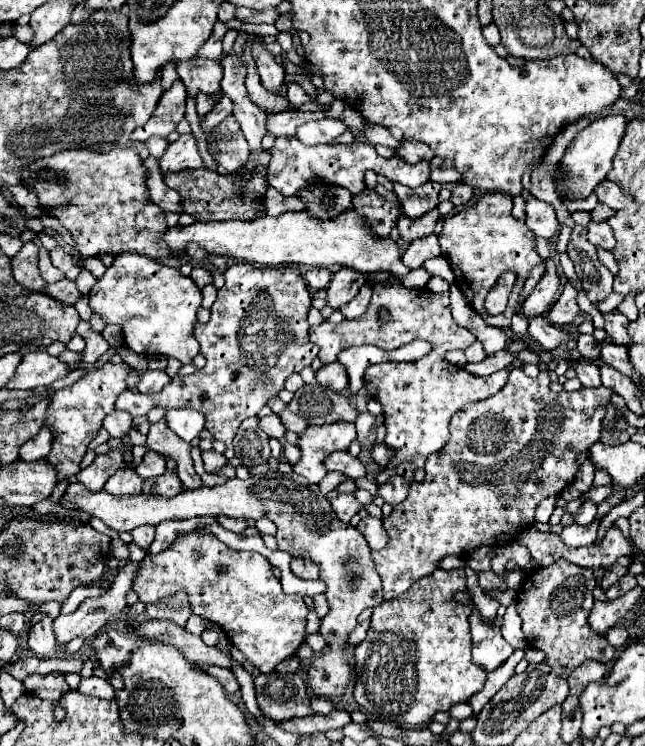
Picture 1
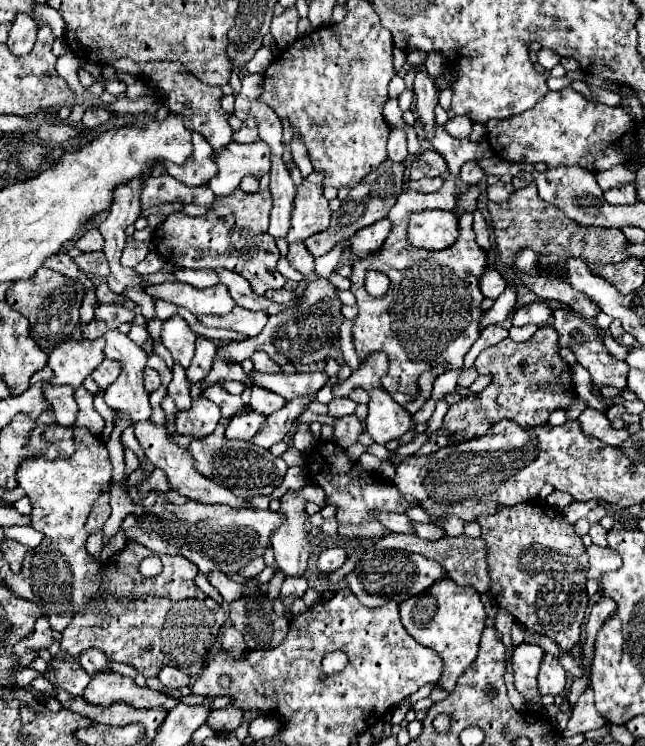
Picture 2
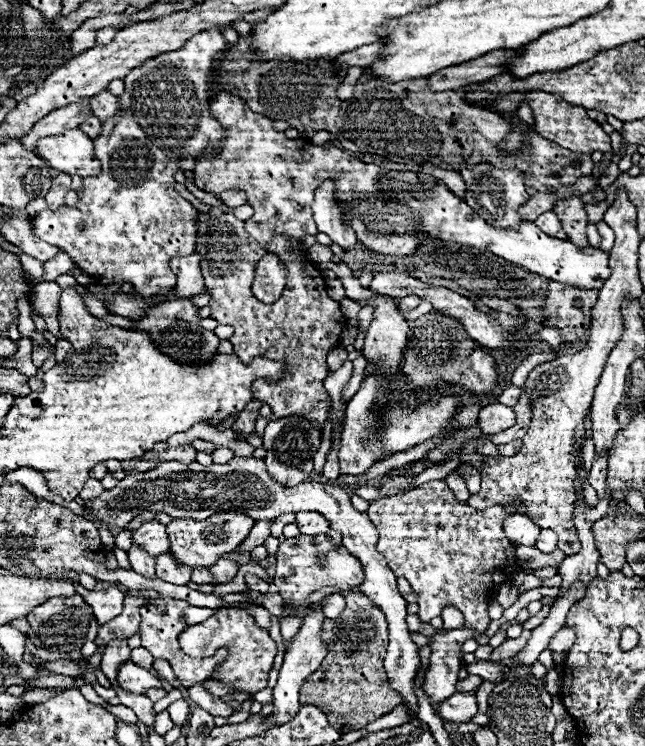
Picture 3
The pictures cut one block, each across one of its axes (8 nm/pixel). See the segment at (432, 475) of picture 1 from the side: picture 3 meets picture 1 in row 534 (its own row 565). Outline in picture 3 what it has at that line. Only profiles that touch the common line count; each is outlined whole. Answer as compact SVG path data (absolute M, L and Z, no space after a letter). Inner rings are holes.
M430 480L402 496L388 496L376 500L368 508L368 516L376 530L380 532L378 538L378 552L384 554L392 572L400 578L404 576L412 588L418 592L418 618L420 622L430 622L434 616L440 616L446 604L454 604L466 618L466 626L484 634L488 630L488 602L492 600L492 588L498 584L508 582L516 574L516 546L504 536L502 520L508 516L504 506L494 506L486 510L474 510L466 504L460 504L452 490L448 488L446 480Z

